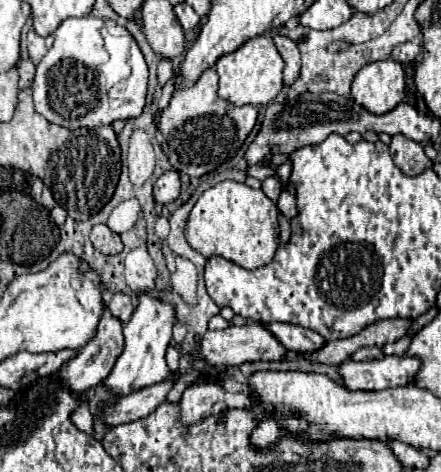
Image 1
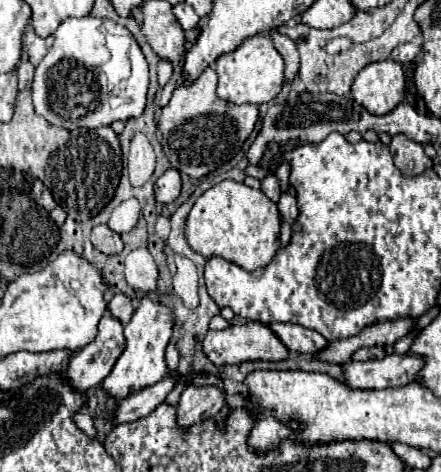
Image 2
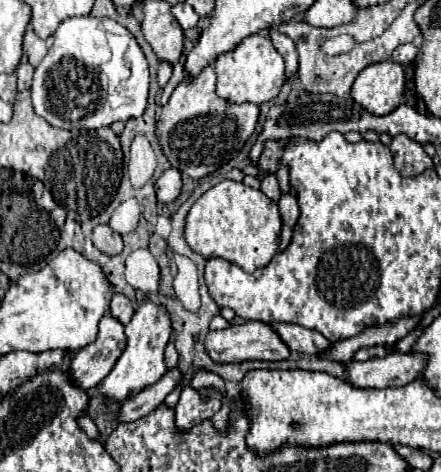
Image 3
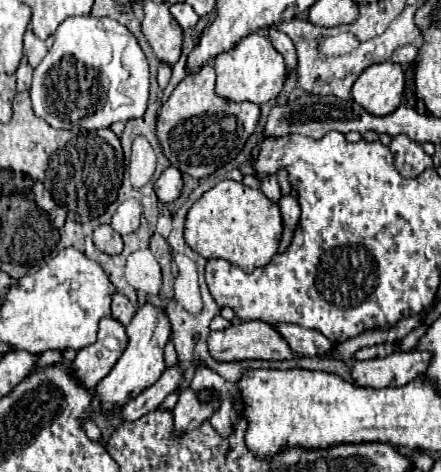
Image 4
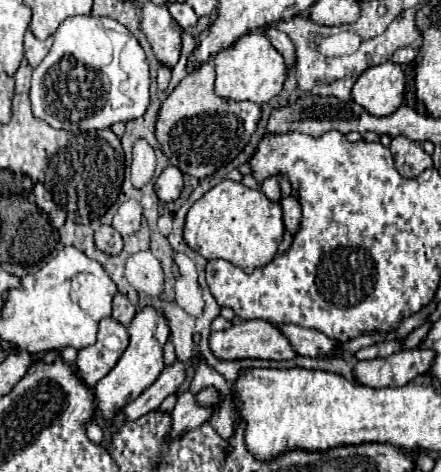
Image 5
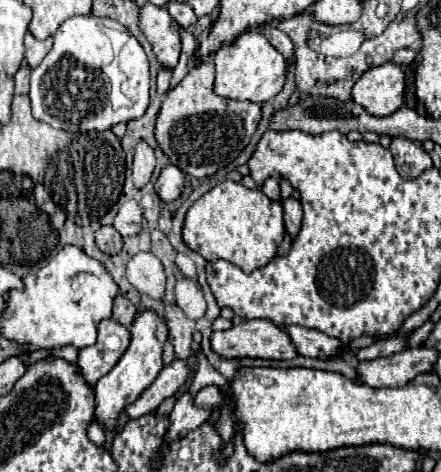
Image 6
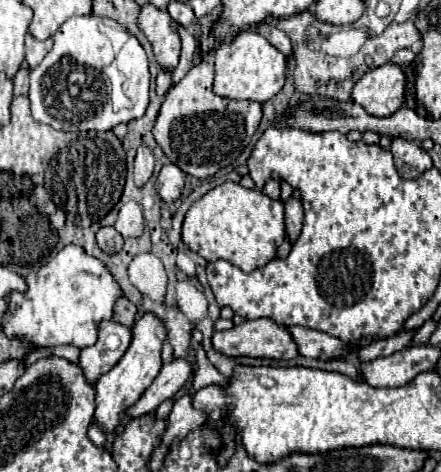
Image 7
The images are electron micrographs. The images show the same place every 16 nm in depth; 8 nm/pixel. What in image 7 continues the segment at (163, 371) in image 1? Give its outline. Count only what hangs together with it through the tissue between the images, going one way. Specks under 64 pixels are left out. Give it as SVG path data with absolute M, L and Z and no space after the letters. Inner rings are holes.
M144 314L132 326L132 344L126 350L126 354L122 356L122 360L112 370L108 370L106 374L102 374L98 378L98 382L96 382L94 422L102 428L104 434L116 432L116 428L120 426L120 420L126 414L126 410L138 402L142 392L158 376L158 372L162 368L160 350L162 350L164 340L166 340L166 332L164 332L164 326L160 324L160 320L156 320L156 316L152 316L152 314Z

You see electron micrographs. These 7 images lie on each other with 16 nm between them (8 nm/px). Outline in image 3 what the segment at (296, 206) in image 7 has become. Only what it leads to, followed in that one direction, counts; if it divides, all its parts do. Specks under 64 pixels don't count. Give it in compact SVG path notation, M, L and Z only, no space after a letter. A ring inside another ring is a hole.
M284 194L284 196L280 198L278 206L280 206L280 214L282 214L284 224L288 224L290 228L294 228L296 220L298 220L298 216L300 216L300 208L298 208L296 198L294 198L292 194Z

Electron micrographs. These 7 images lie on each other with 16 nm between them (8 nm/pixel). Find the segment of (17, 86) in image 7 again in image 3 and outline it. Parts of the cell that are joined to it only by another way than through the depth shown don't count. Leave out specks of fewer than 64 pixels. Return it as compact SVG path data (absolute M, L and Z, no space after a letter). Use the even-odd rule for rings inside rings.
M22 60L20 66L18 66L18 70L16 70L16 76L18 76L18 92L30 88L30 84L32 84L32 72L34 72L34 68L28 64L28 60Z

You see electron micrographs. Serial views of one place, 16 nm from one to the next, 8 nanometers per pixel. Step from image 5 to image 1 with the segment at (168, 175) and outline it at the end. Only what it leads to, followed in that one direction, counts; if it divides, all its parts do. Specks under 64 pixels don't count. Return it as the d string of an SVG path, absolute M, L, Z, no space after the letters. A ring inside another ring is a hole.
M176 170L164 172L154 184L154 198L160 204L174 202L180 194L180 174Z

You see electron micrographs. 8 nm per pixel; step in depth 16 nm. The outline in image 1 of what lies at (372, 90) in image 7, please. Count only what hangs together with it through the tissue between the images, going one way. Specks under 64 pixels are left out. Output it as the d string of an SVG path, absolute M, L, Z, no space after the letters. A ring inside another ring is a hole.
M388 58L366 64L352 82L352 98L372 114L386 114L404 98L404 70Z

